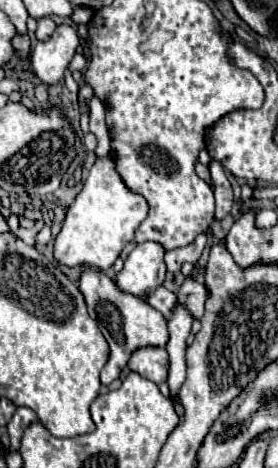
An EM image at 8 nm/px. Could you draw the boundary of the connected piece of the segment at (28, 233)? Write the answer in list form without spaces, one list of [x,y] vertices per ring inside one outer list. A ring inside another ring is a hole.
[[[20,218],[20,228],[16,230],[16,234],[26,242],[26,244],[32,244],[34,246],[34,236],[36,236],[36,232],[38,232],[40,228],[32,222],[32,220],[28,220],[28,218]]]

